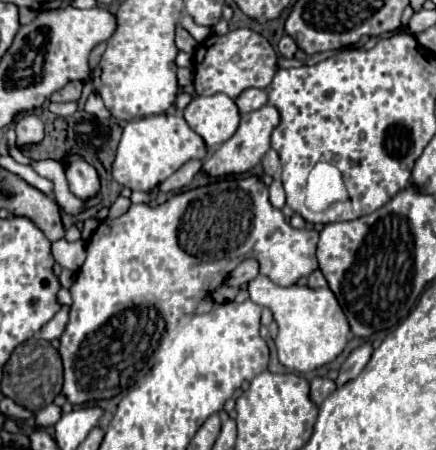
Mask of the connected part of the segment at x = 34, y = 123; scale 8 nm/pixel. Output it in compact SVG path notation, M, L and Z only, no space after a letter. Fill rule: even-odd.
M24 113L20 115L20 119L16 121L16 143L22 145L22 143L36 143L44 137L44 125L42 125L42 119L38 119L36 115L32 113Z

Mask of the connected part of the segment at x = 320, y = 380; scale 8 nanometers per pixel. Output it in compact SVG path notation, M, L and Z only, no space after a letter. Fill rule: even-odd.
M316 377L312 383L310 383L310 397L316 405L320 405L332 391L336 389L334 381L332 379L326 379L326 377Z

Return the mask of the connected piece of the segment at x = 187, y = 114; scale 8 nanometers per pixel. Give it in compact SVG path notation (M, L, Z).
M216 93L210 97L194 97L184 109L184 119L208 147L216 149L234 135L240 113L228 95Z

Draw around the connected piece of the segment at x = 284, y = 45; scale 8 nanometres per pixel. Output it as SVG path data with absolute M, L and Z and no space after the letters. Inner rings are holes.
M284 35L282 39L280 39L280 43L278 43L278 51L280 51L280 55L284 55L284 57L288 57L288 59L292 59L294 57L294 53L296 53L296 43L294 43L294 39L290 37L290 35Z

